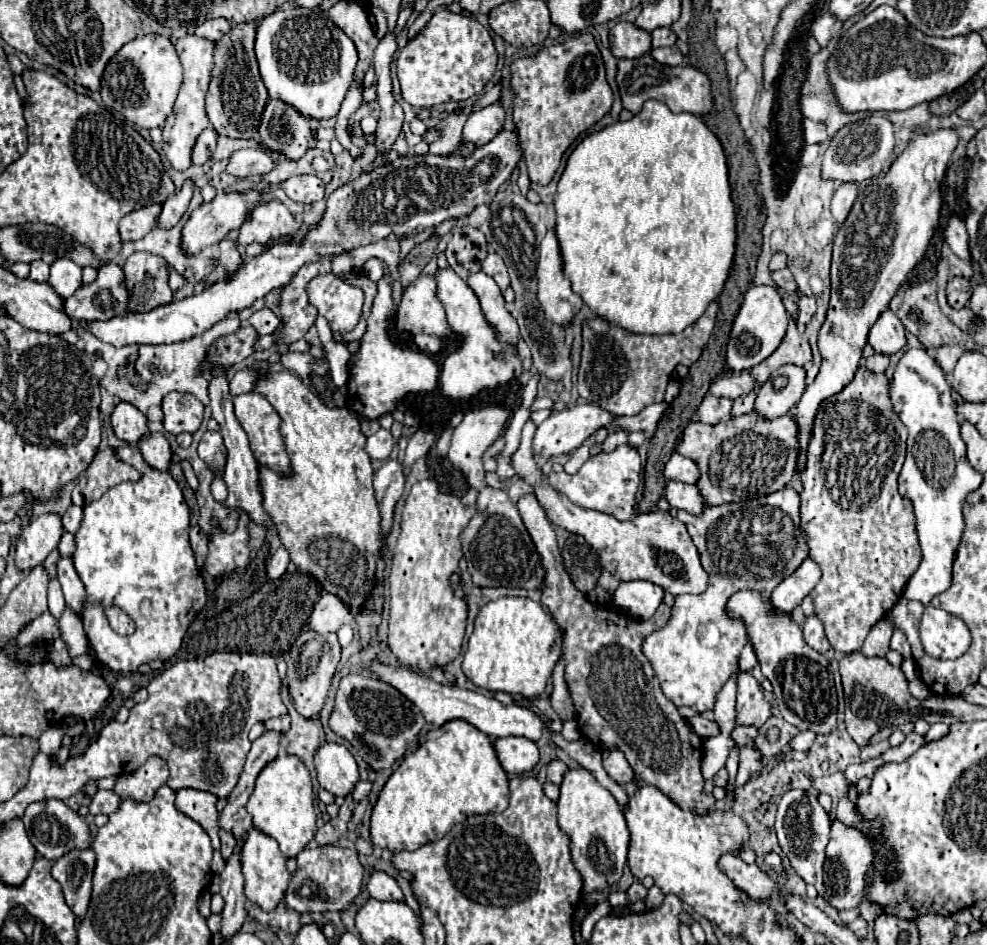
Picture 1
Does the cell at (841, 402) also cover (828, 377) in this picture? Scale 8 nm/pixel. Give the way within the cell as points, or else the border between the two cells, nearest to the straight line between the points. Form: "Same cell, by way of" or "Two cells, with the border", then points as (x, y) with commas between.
Two cells, with the border (808, 446), (811, 426), (822, 401), (836, 393), (840, 393), (850, 383), (851, 378), (854, 378), (858, 367), (863, 362)

